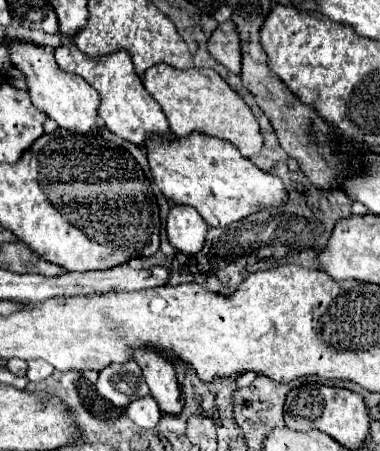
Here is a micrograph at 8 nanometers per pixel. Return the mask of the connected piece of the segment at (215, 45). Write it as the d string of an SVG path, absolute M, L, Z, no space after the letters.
M226 20L220 24L210 40L208 40L208 52L224 64L230 72L240 74L242 70L242 44L240 44L240 34L236 32L236 24L232 20Z

